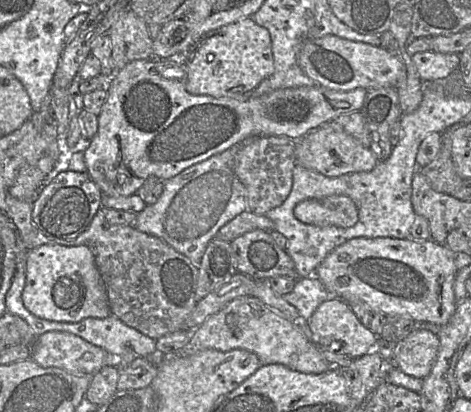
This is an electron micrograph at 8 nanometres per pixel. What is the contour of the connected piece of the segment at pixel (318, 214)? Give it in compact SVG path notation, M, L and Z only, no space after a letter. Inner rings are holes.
M332 195L321 200L308 199L299 202L294 208L294 216L306 224L342 228L352 227L358 221L357 208L345 195Z

